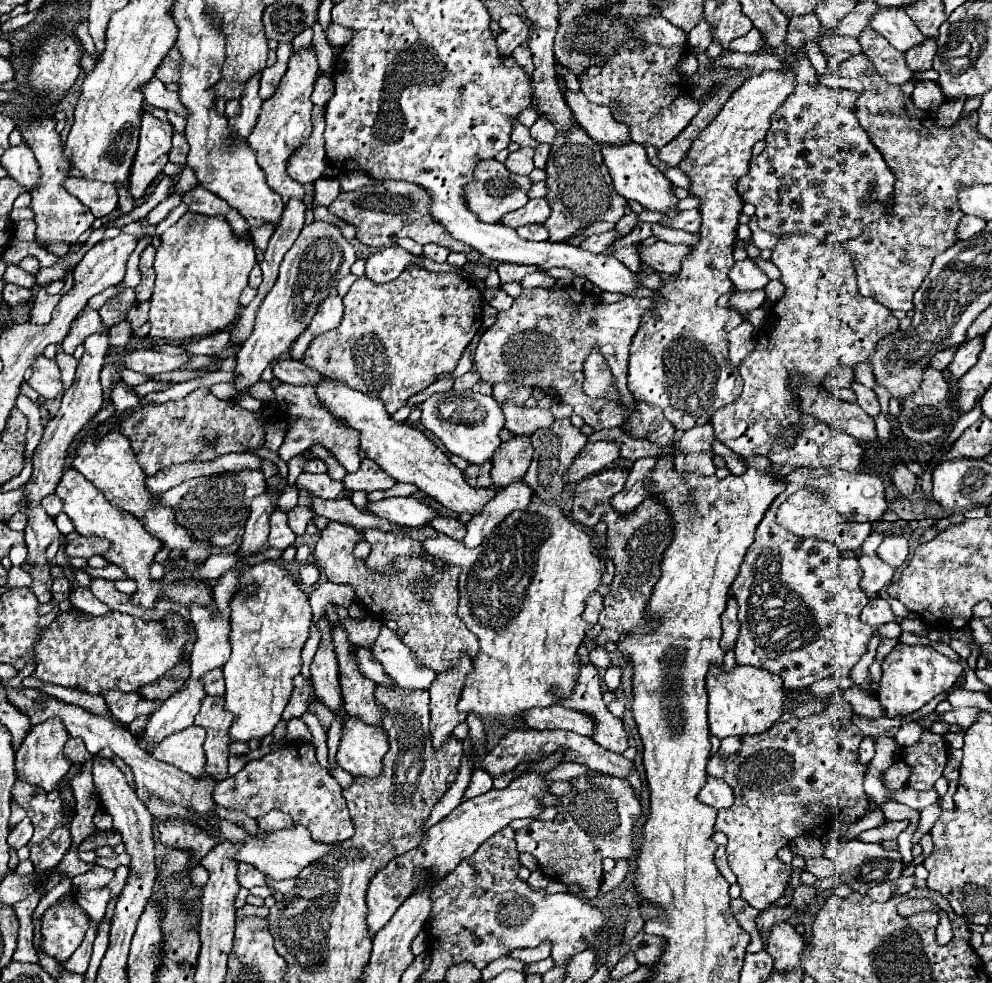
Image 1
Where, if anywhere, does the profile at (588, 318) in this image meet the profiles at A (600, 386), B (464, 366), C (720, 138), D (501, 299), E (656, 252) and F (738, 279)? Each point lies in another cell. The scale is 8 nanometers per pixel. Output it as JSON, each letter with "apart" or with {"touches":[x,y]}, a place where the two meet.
{"A":{"touches":[610,373]},"B":{"touches":[472,360]},"C":{"touches":[630,348]},"D":{"touches":[508,308]},"E":"apart","F":"apart"}

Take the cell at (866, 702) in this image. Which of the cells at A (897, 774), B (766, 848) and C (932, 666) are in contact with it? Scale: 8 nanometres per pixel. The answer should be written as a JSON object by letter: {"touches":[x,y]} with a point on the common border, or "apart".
{"A":"apart","B":{"touches":[848,702]},"C":{"touches":[881,704]}}

